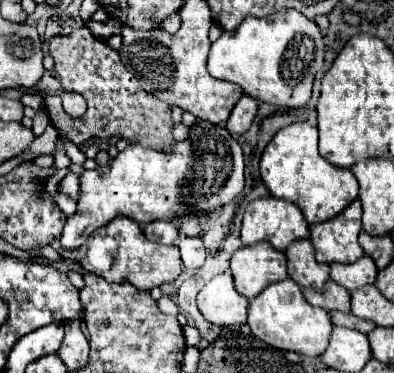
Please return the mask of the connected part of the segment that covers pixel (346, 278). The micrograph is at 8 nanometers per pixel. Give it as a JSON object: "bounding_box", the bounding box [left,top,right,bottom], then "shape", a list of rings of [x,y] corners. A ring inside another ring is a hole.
{"bounding_box":[330,255,378,291],"shape":[[[368,255],[360,257],[356,263],[350,263],[350,265],[332,263],[330,267],[332,267],[330,279],[336,281],[338,285],[346,287],[348,291],[354,291],[364,285],[372,285],[376,281],[376,273],[378,273],[372,257],[368,257]]]}

